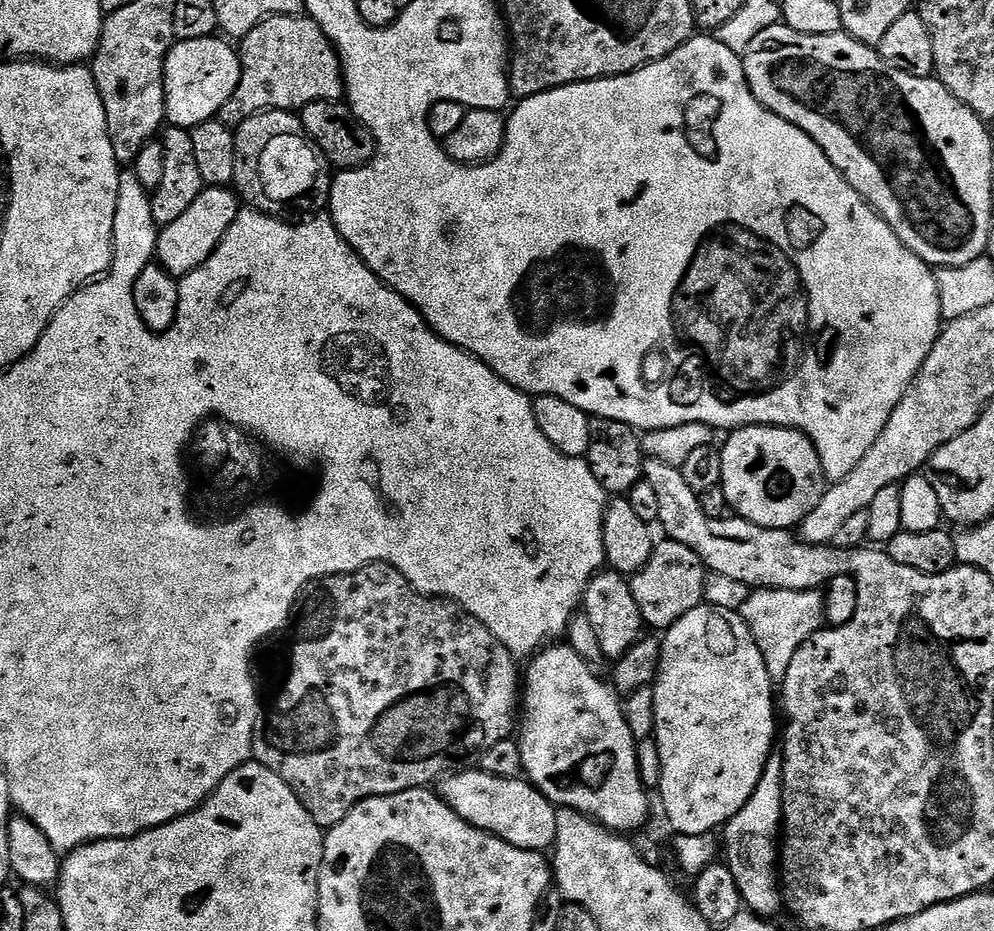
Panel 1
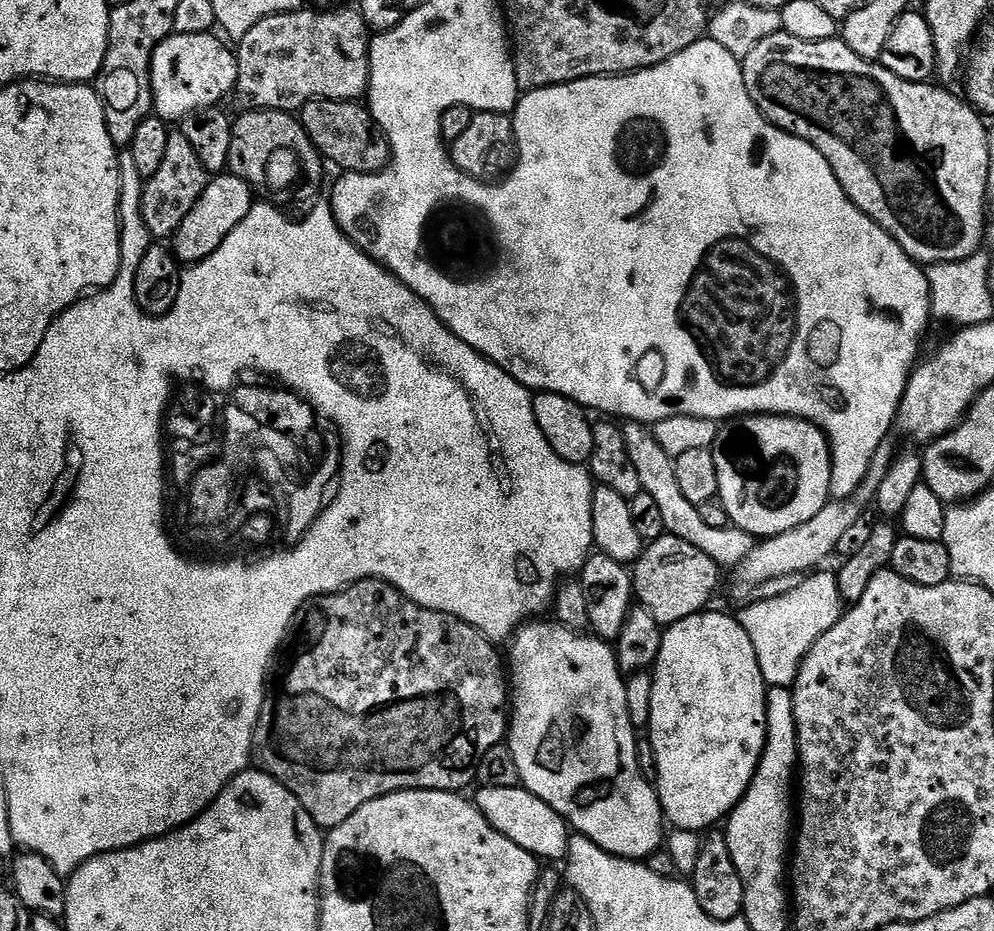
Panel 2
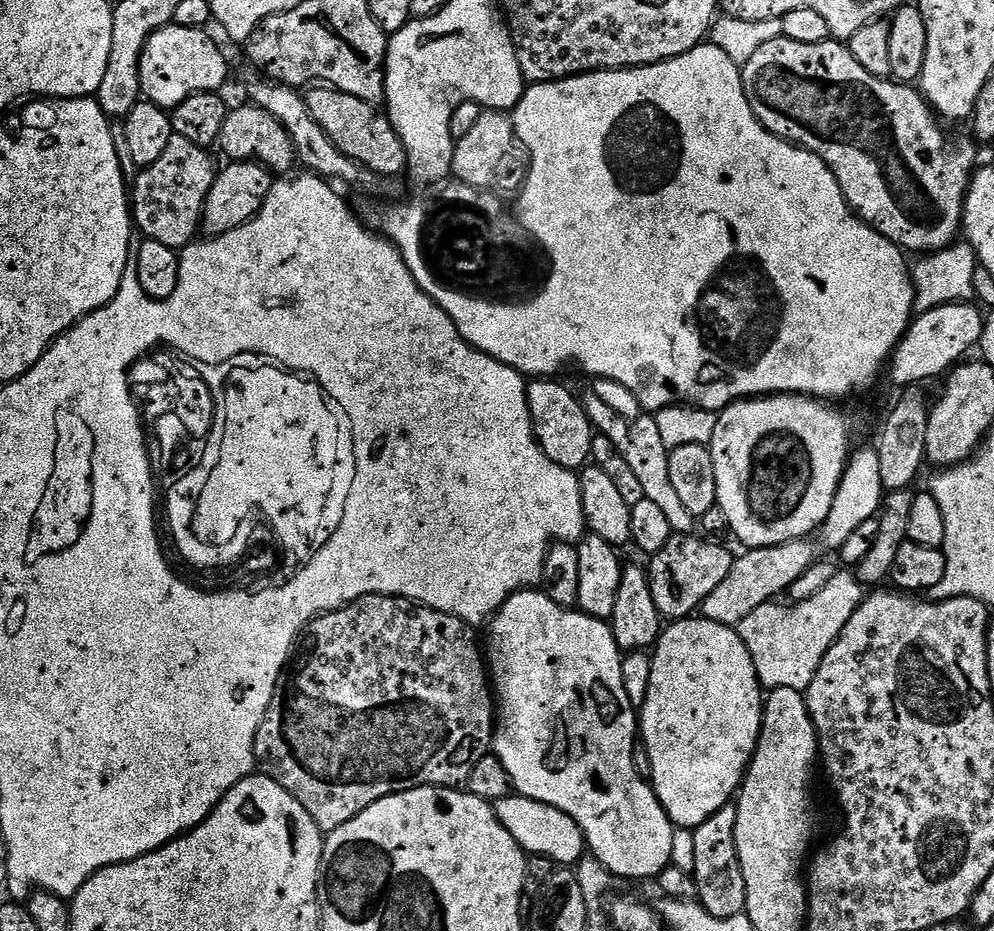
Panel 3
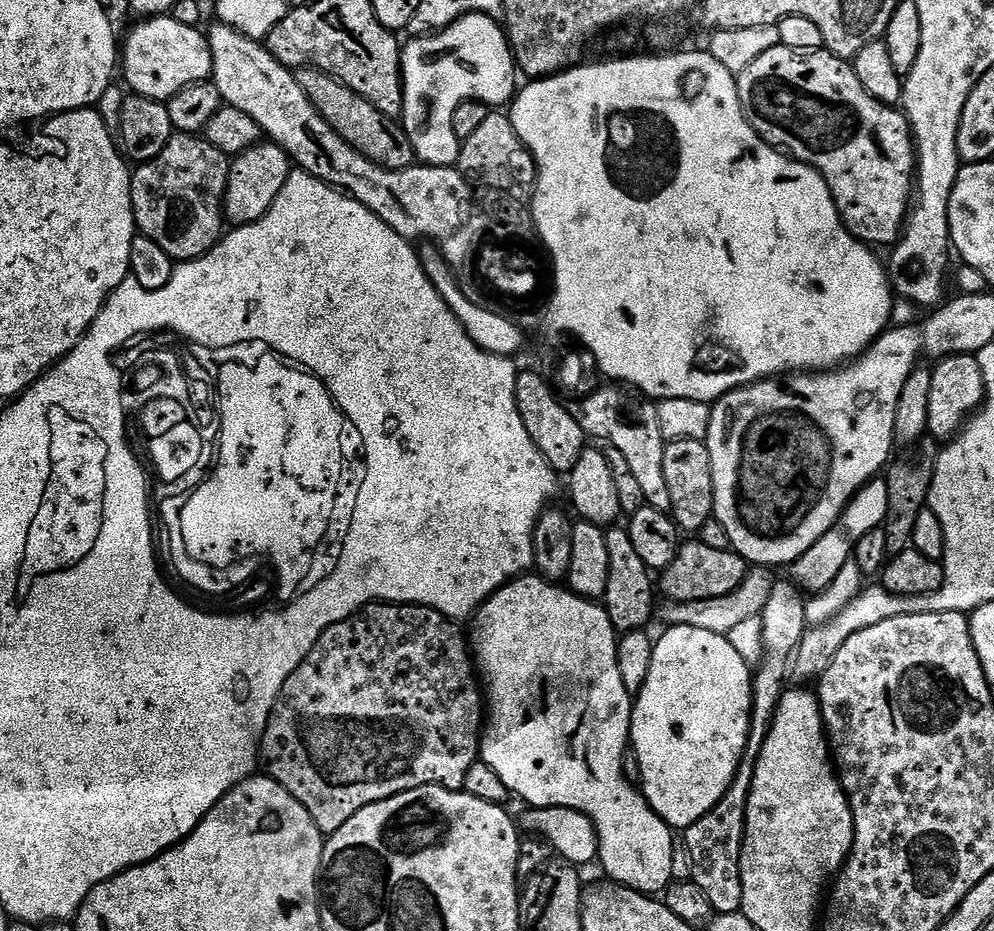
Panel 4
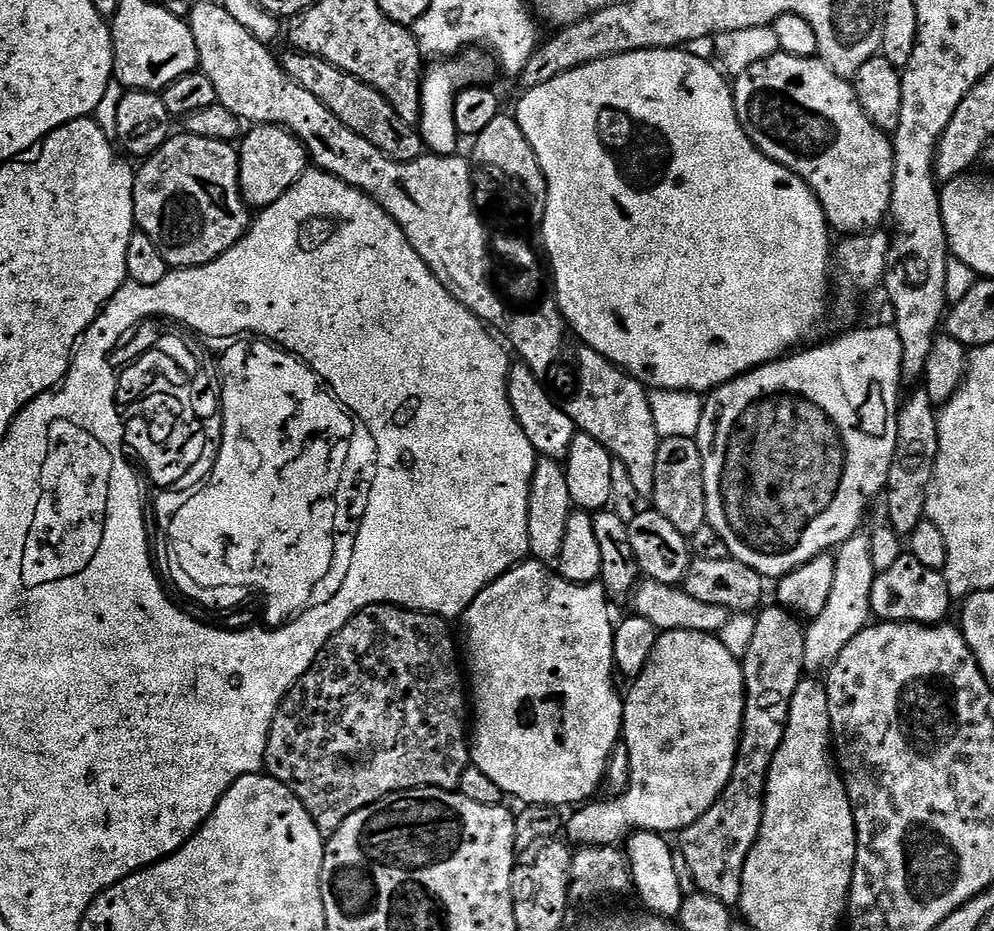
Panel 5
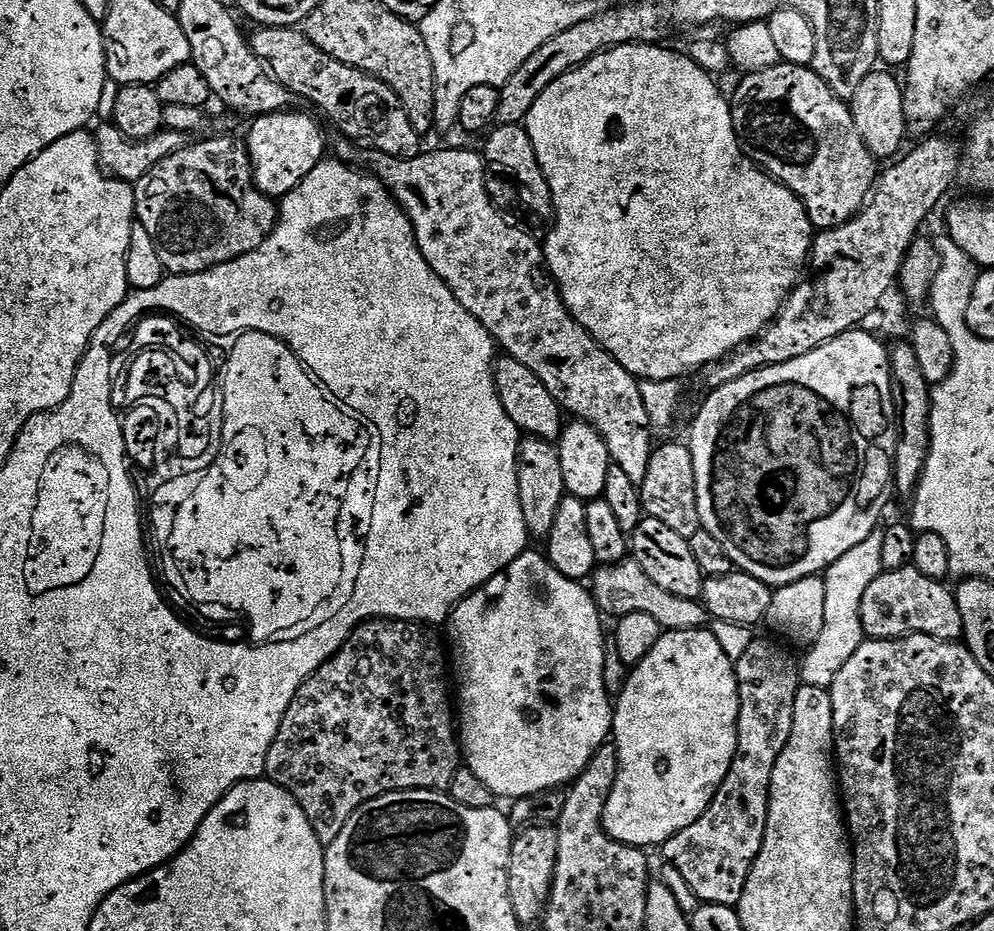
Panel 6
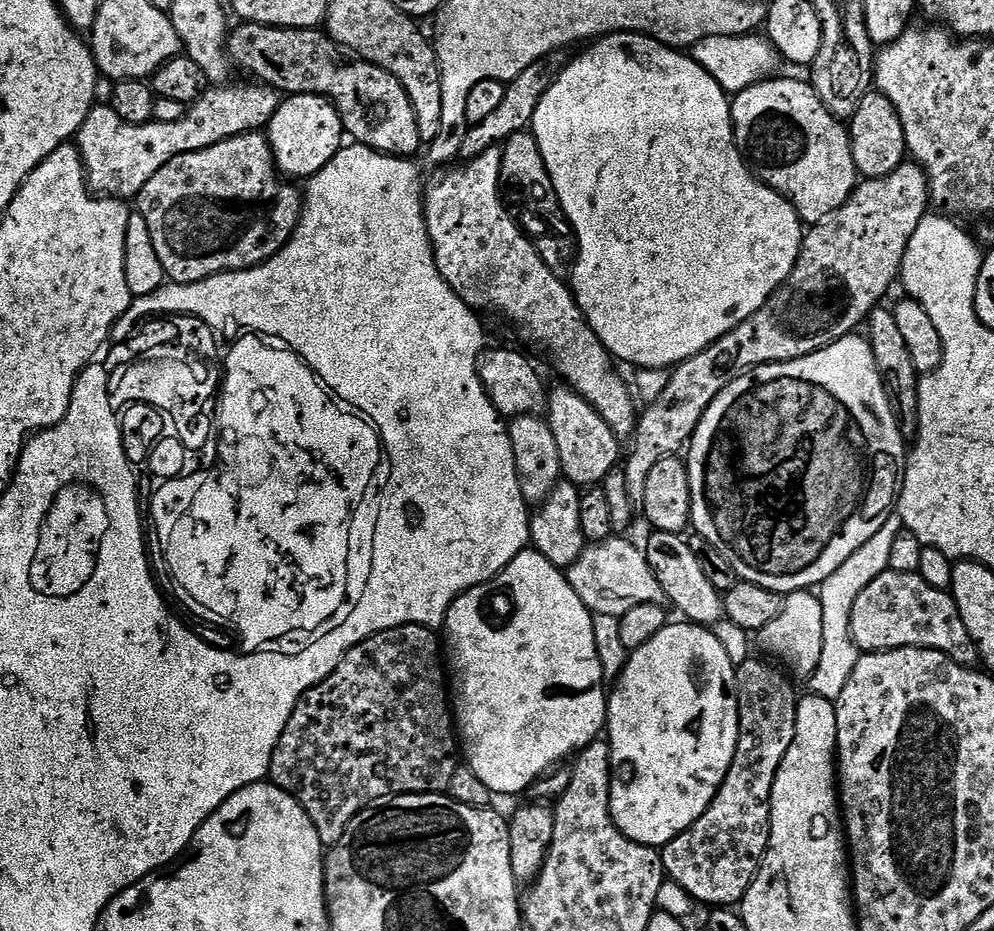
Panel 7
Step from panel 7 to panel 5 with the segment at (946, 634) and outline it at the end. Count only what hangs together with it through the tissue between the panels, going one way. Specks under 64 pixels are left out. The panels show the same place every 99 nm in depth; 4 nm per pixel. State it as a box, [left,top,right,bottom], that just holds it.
[870,554,954,624]

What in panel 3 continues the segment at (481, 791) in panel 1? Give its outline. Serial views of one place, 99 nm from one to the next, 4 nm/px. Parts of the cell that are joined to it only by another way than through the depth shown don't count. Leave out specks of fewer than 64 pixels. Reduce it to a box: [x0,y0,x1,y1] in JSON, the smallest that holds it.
[494,794,586,866]

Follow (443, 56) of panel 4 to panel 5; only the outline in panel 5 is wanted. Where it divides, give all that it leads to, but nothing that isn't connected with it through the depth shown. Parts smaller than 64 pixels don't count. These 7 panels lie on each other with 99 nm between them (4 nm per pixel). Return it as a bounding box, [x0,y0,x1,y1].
[418,46,494,155]

